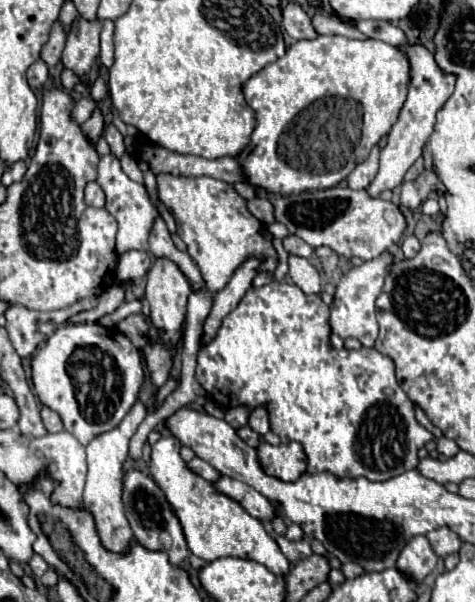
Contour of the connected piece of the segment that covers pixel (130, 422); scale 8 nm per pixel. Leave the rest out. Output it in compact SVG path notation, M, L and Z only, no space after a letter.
M136 402L126 414L126 418L112 430L98 434L88 446L88 476L86 476L86 488L84 488L84 504L86 508L94 514L96 520L96 530L100 534L102 544L108 550L114 552L124 552L130 546L132 540L132 530L124 514L124 504L122 504L122 490L124 490L124 460L128 456L128 442L136 434L140 422L146 418L146 406L142 402Z

